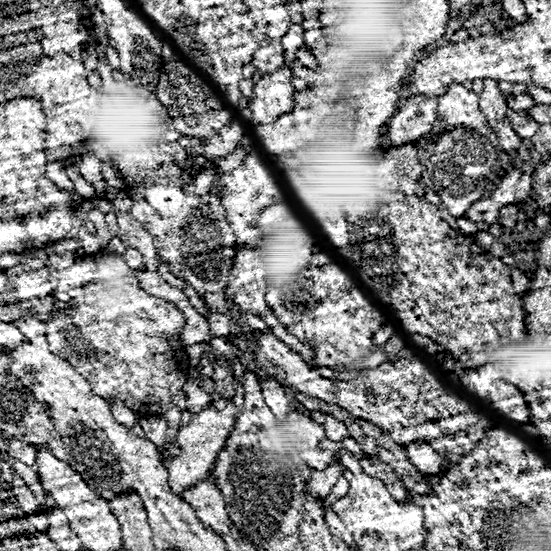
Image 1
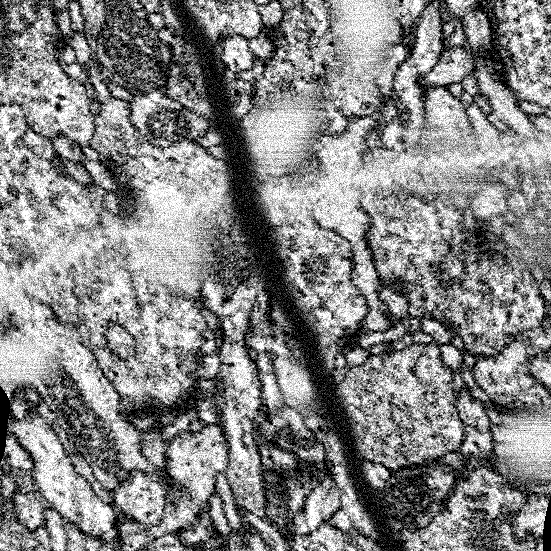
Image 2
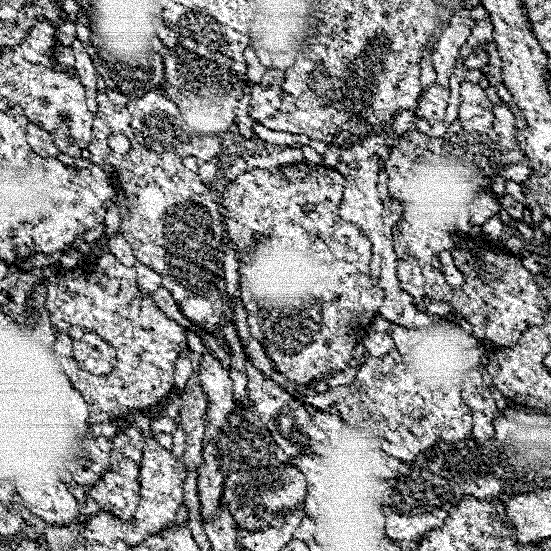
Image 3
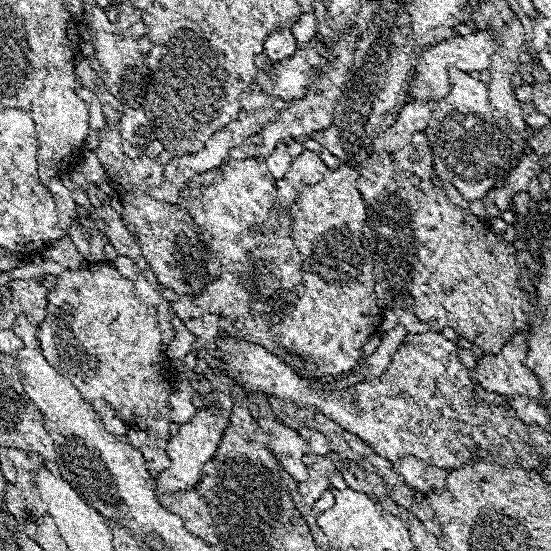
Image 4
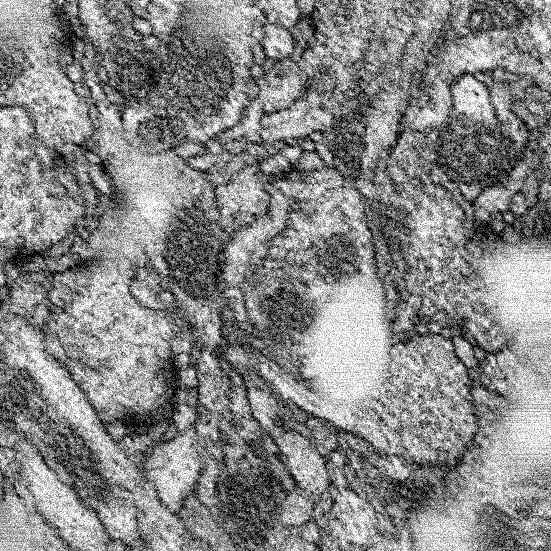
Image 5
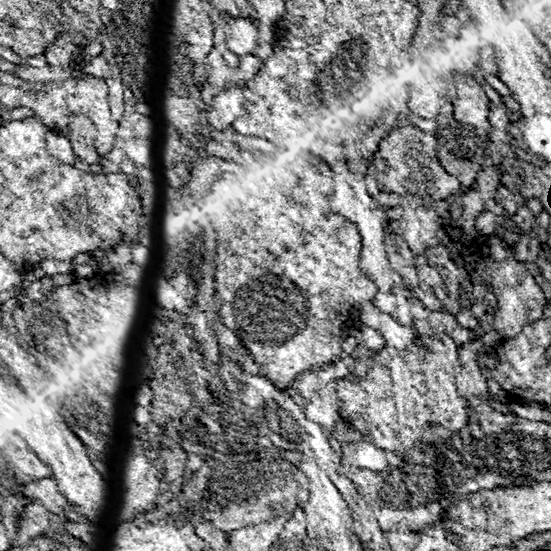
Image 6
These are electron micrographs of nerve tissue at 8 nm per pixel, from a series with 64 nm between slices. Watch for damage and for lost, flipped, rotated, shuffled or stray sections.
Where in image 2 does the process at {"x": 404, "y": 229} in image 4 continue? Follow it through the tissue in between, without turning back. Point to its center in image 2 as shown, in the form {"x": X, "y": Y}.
{"x": 490, "y": 298}

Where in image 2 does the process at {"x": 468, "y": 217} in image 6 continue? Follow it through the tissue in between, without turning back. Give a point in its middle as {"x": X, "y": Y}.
{"x": 492, "y": 201}

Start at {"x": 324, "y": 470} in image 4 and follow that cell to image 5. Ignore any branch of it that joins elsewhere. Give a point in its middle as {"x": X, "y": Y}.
{"x": 297, "y": 511}

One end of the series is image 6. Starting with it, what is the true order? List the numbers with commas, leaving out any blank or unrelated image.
6, 3, 2, 5, 1, 4

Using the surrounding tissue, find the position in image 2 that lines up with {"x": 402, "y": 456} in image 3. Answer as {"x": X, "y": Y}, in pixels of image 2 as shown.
{"x": 388, "y": 464}

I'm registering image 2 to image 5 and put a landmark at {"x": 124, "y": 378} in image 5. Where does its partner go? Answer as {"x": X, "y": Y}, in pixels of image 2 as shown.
{"x": 149, "y": 368}

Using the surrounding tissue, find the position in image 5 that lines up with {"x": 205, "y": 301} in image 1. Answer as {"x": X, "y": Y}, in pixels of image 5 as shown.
{"x": 191, "y": 314}

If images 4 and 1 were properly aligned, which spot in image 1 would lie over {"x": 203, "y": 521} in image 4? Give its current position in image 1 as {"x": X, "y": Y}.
{"x": 214, "y": 510}

